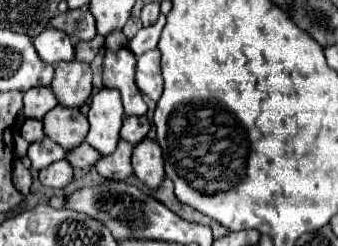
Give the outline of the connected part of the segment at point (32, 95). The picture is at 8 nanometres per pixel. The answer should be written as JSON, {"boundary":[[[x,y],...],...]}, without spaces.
{"boundary":[[[34,87],[24,93],[24,115],[30,119],[42,119],[50,109],[54,109],[56,97],[50,87]]]}

